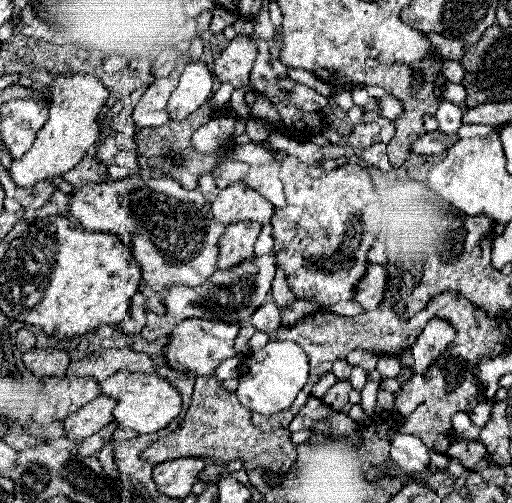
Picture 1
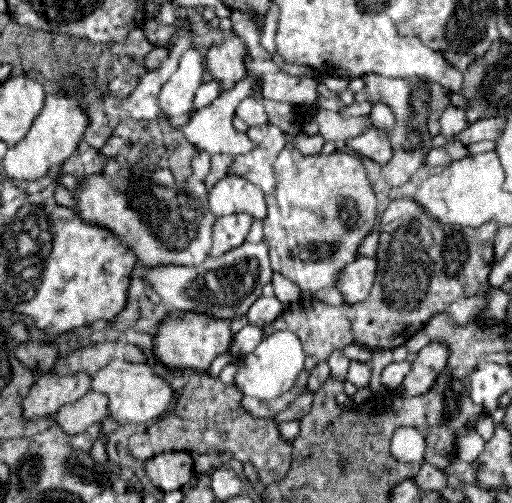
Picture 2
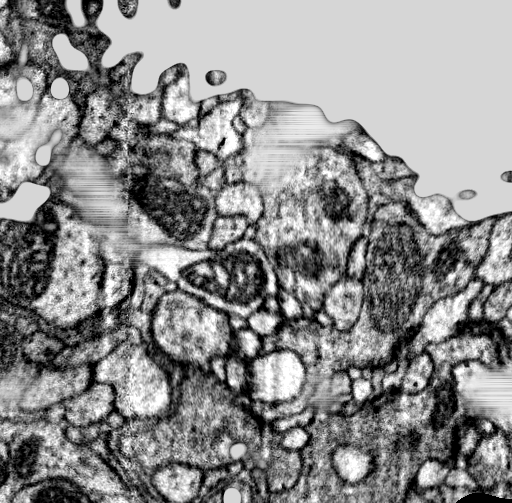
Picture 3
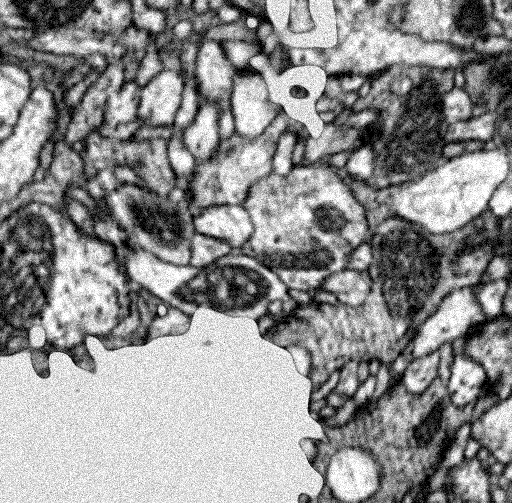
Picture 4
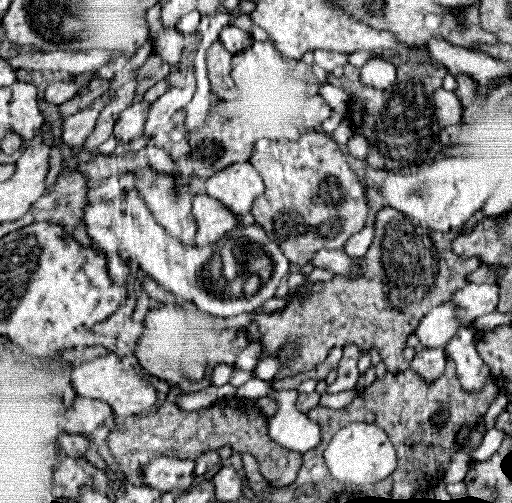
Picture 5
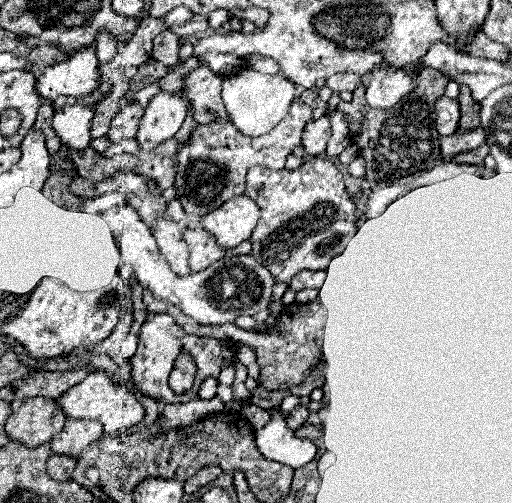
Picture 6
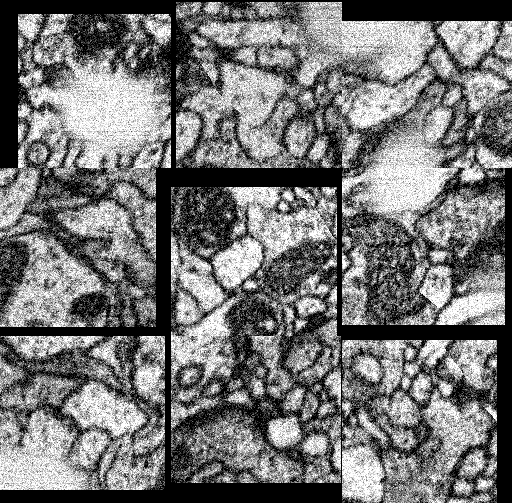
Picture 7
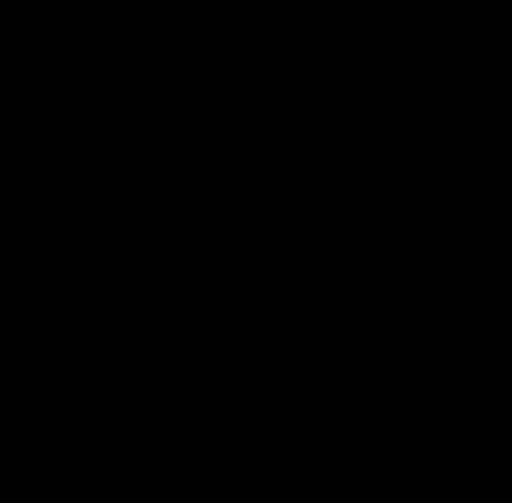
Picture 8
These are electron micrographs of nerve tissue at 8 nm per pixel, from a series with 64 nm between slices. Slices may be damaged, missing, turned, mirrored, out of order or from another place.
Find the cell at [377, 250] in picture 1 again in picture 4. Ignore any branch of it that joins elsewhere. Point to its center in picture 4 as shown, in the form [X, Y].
[362, 261]

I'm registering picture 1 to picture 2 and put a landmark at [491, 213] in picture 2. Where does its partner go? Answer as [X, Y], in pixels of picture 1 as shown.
[488, 201]

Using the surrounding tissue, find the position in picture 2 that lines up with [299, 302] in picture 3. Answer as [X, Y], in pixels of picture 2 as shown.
[297, 285]

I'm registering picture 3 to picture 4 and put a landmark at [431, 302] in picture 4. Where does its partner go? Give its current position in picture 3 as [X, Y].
[415, 316]

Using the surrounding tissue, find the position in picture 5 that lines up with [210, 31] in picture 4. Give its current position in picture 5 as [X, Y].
[219, 23]

